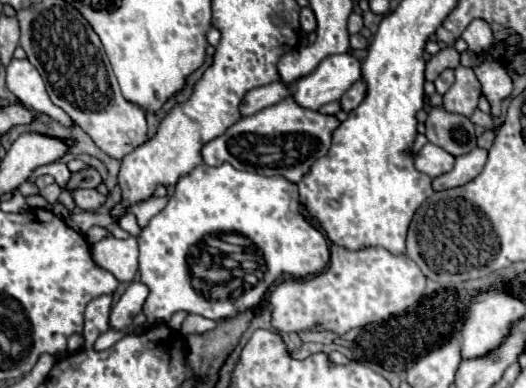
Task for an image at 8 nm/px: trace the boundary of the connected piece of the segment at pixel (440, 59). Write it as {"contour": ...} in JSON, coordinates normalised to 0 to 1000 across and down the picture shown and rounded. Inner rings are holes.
{"contour":[[[846,121],[831,142],[823,142],[819,157],[812,157],[808,198],[816,209],[827,209],[835,188],[842,188],[846,178],[865,178],[869,168],[873,168],[873,137],[861,121]]]}

